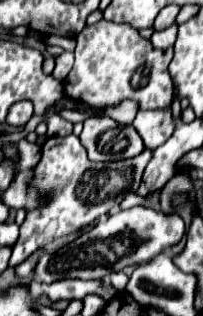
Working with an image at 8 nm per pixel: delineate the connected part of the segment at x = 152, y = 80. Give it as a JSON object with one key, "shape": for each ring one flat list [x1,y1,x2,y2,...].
{"shape":[[108,20,86,26,76,36,76,42,76,62,64,80,66,98,74,102,86,102,90,106,118,104,118,100,130,98,138,100,142,110,162,110,172,106,174,86,168,66,174,56,174,48,158,50,130,24,116,24]]}

